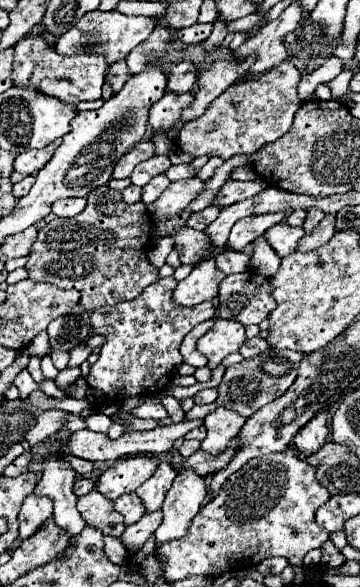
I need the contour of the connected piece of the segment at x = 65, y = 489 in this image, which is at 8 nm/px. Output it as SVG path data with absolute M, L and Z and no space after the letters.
M54 454L46 460L42 478L34 488L36 496L46 496L54 502L54 522L68 532L70 538L76 538L86 526L76 510L76 494L72 490L74 478L76 472L60 458L60 454Z

